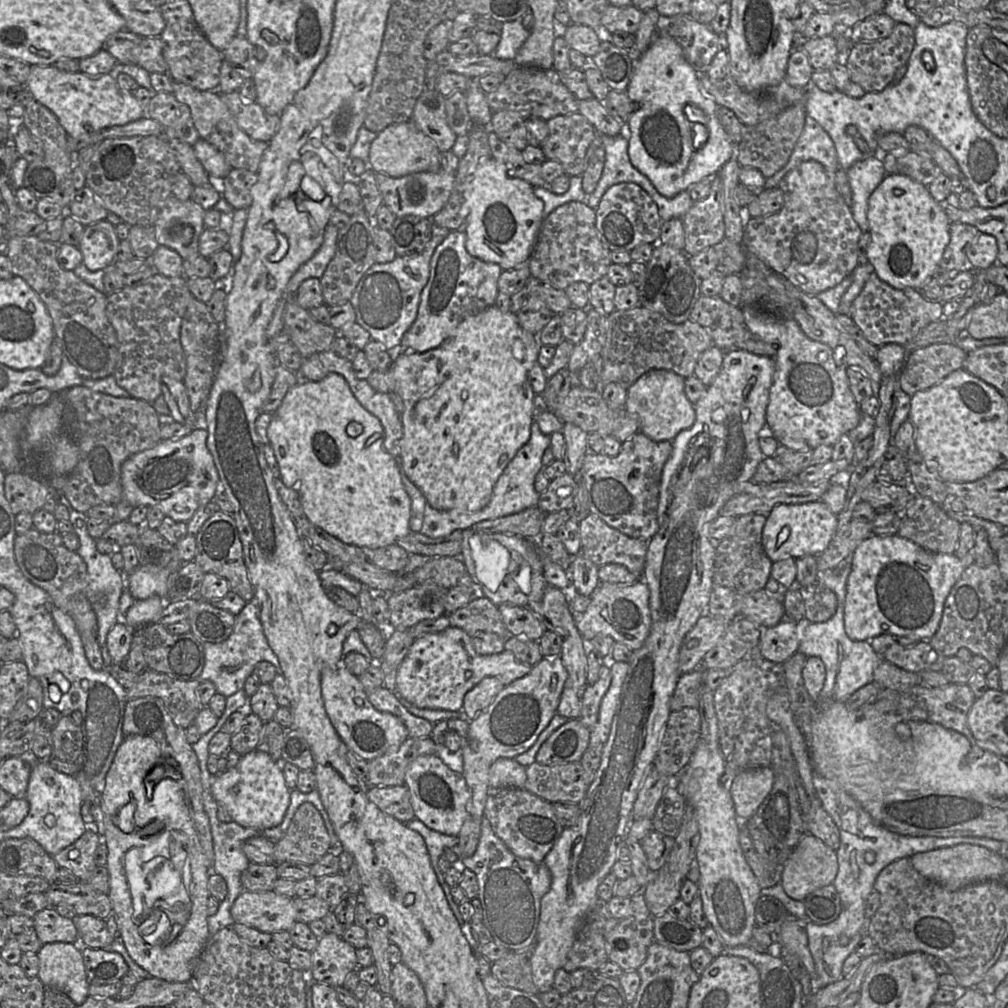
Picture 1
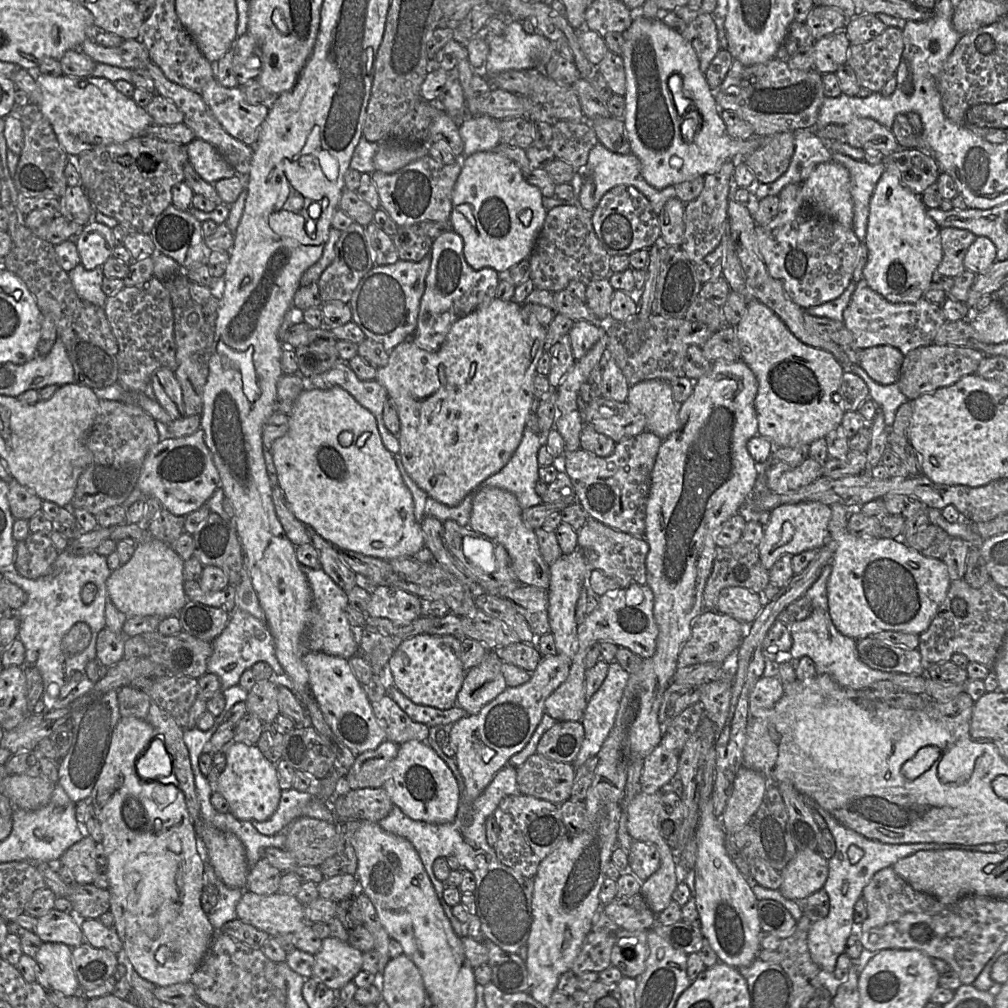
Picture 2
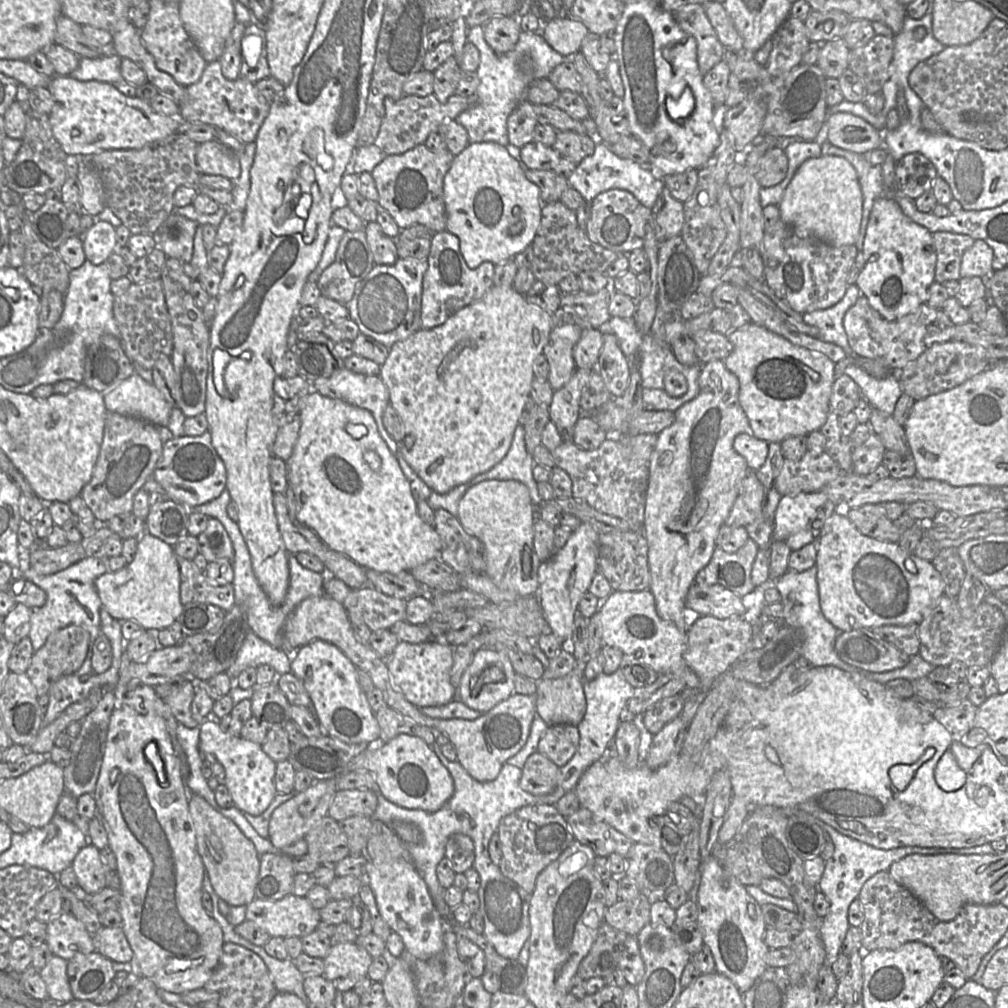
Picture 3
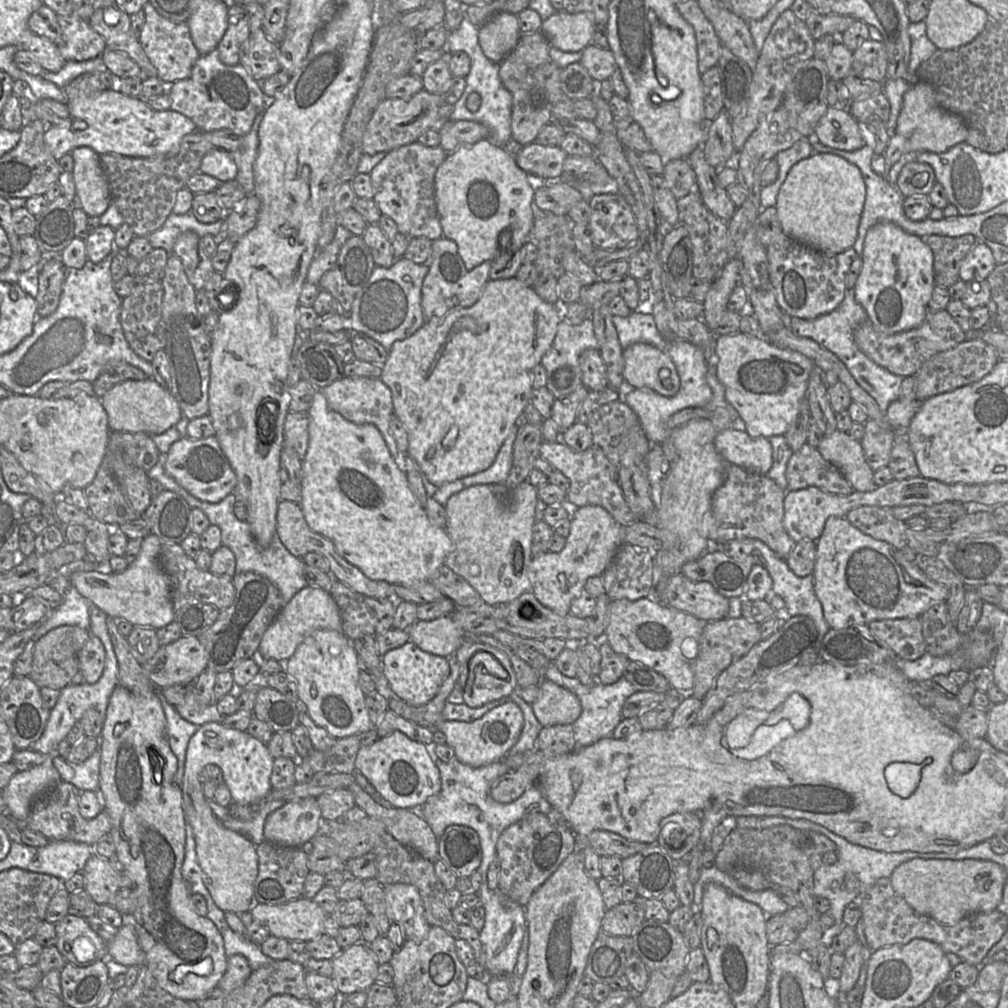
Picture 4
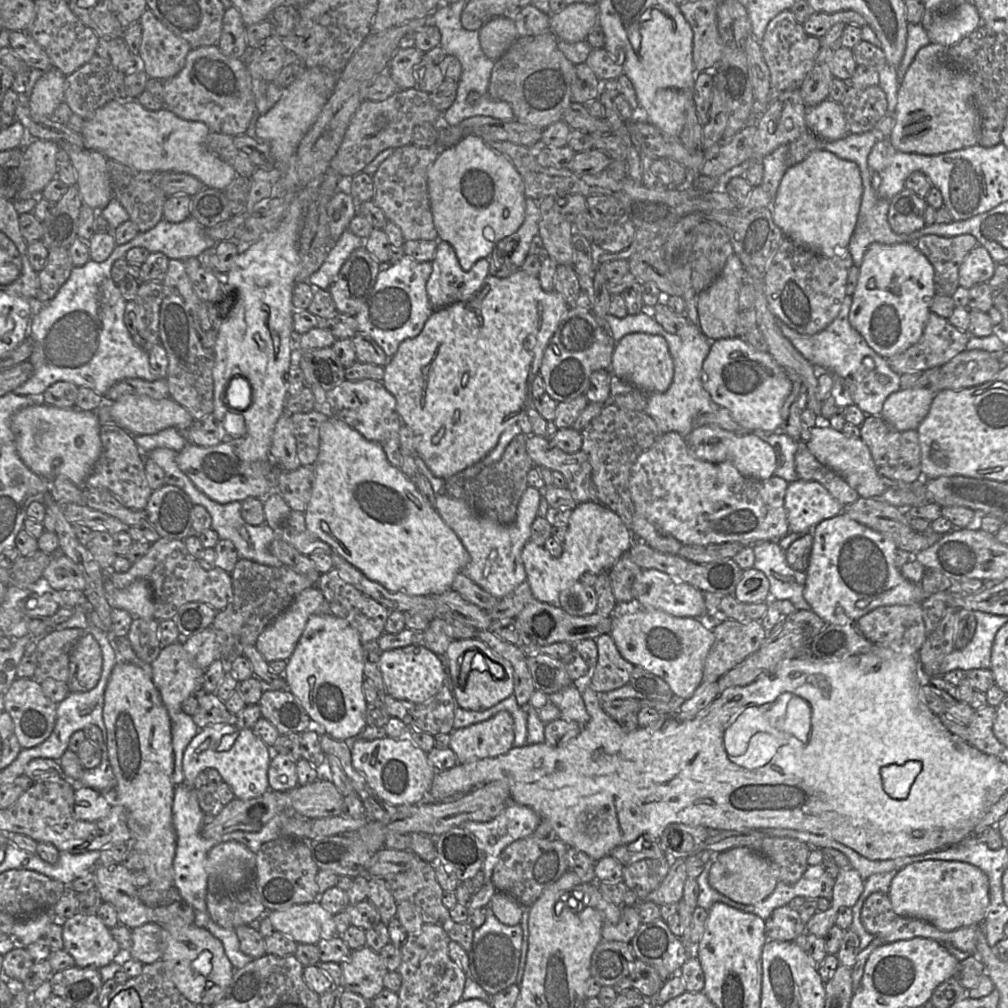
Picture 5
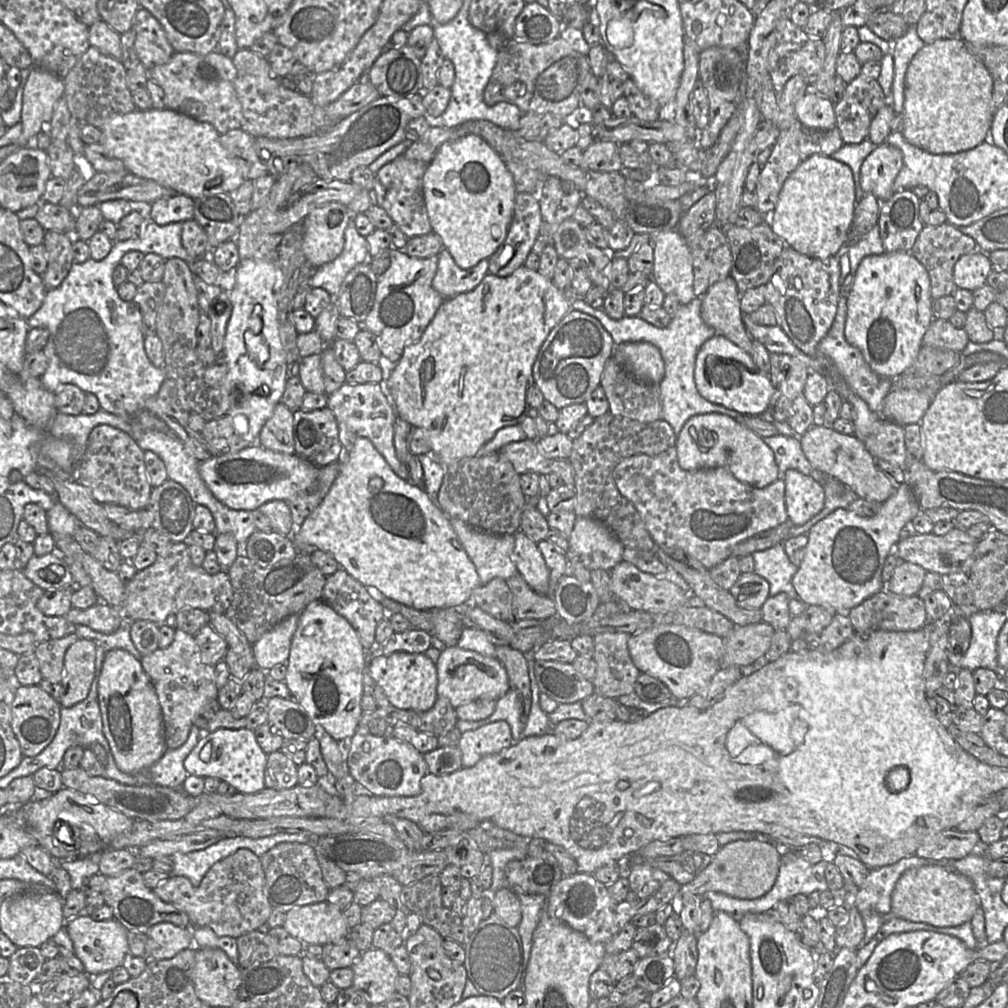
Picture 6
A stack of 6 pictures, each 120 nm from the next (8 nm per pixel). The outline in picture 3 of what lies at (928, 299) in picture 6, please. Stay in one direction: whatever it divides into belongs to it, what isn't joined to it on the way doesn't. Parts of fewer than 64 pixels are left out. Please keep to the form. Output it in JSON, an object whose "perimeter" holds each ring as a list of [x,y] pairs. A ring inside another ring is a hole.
{"perimeter":[[[891,195],[874,202],[862,252],[864,265],[856,285],[883,318],[897,320],[927,302],[929,288],[935,281],[937,260],[933,234],[906,216]]]}

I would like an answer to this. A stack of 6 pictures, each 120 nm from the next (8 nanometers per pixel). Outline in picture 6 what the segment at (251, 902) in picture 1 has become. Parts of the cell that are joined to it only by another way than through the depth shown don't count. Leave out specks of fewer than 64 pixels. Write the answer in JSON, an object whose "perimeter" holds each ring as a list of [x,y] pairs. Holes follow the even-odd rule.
{"perimeter":[[[324,902],[286,912],[283,928],[303,944],[335,944],[348,938],[349,927],[338,906]]]}

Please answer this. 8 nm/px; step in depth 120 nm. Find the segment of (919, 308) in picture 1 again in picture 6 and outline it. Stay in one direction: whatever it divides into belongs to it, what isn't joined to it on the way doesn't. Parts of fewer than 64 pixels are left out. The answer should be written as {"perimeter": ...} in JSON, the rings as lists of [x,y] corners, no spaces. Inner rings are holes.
{"perimeter":[[[933,319],[923,336],[924,346],[949,349],[961,353],[969,342],[964,328],[954,327],[949,320]]]}

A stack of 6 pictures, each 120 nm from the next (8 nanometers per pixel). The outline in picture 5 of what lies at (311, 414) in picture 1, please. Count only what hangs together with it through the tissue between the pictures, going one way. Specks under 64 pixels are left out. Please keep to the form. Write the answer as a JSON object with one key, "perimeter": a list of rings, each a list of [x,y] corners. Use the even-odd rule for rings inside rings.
{"perimeter":[[[307,385],[315,396],[314,410],[327,416],[320,427],[320,447],[313,465],[315,479],[304,511],[307,529],[330,545],[340,556],[390,592],[412,596],[432,596],[451,589],[454,577],[470,562],[470,555],[437,510],[409,480],[394,467],[378,443],[368,441],[358,431],[332,415],[326,393],[318,385]]]}

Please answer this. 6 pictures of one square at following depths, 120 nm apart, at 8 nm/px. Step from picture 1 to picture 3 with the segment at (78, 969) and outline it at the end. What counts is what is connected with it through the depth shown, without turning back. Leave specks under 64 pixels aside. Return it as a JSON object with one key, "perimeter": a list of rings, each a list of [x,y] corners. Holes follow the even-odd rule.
{"perimeter":[[[54,955],[40,970],[49,998],[57,1003],[74,999],[67,976],[67,964],[67,960]]]}

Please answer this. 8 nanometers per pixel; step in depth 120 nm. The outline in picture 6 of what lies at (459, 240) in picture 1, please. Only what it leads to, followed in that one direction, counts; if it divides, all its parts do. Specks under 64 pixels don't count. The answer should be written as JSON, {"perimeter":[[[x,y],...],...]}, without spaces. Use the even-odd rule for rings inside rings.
{"perimeter":[[[442,248],[437,255],[438,265],[432,286],[444,299],[473,290],[489,273],[486,258],[472,268],[462,269],[447,249]]]}

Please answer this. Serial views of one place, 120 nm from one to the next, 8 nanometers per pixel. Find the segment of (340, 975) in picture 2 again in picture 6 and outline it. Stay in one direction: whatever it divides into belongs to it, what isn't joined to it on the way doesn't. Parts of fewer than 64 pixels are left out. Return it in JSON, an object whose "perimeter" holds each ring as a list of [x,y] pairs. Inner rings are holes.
{"perimeter":[[[371,947],[362,952],[351,968],[352,987],[369,1005],[384,1005],[396,992],[400,973],[383,950]]]}

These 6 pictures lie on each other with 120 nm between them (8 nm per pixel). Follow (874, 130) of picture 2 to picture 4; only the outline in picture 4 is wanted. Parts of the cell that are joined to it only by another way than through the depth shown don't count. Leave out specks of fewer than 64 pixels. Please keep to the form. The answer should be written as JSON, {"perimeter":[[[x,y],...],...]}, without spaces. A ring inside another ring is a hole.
{"perimeter":[[[828,107],[817,123],[813,137],[825,146],[855,151],[864,146],[857,120],[847,109]]]}

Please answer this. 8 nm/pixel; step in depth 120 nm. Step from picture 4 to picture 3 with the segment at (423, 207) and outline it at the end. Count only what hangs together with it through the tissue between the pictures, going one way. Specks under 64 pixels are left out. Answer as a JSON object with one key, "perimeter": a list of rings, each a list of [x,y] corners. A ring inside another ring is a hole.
{"perimeter":[[[420,144],[403,154],[387,155],[374,167],[371,175],[378,192],[377,203],[389,213],[401,230],[418,224],[435,233],[446,230],[443,180],[454,157],[448,149],[432,152]]]}

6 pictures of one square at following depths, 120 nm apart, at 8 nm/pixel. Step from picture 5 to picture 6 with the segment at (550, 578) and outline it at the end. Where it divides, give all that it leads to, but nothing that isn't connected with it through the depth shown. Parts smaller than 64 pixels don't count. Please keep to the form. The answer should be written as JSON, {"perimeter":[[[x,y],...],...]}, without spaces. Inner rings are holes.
{"perimeter":[[[576,517],[568,543],[569,548],[565,553],[568,564],[580,561],[589,571],[603,569],[609,572],[619,562],[624,561],[624,546],[604,524],[592,518]],[[518,530],[514,533],[512,561],[529,587],[536,593],[546,595],[549,569],[535,542]]]}

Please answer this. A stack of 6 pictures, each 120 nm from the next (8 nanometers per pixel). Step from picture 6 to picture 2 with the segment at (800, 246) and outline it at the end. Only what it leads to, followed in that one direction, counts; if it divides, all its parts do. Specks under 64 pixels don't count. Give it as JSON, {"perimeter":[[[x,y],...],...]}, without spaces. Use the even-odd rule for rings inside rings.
{"perimeter":[[[831,160],[817,165],[801,184],[803,201],[810,210],[853,228],[851,175],[846,167]]]}

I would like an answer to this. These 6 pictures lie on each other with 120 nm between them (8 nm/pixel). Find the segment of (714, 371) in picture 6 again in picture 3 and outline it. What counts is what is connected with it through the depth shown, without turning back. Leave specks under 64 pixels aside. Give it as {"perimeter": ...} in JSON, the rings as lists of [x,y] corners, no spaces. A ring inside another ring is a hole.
{"perimeter":[[[753,322],[737,329],[730,329],[727,338],[733,350],[723,362],[738,378],[739,403],[749,420],[749,431],[753,436],[768,443],[781,444],[788,437],[808,435],[820,430],[831,411],[830,397],[836,380],[834,377],[836,364],[832,360],[820,352],[797,346]]]}

